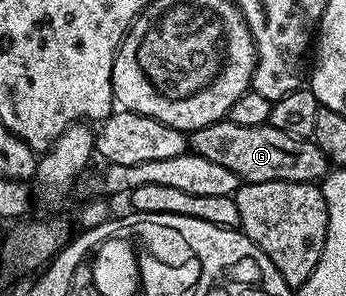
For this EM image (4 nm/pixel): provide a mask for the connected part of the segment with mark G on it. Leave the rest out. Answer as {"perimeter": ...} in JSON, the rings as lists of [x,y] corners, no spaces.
{"perimeter":[[[228,119],[214,121],[211,125],[200,127],[189,134],[188,149],[196,155],[204,155],[204,159],[212,163],[228,167],[228,171],[236,174],[242,183],[318,183],[328,172],[324,151],[320,151],[315,141],[276,131],[276,127],[269,123],[260,127],[240,127],[240,123],[232,123]]]}

